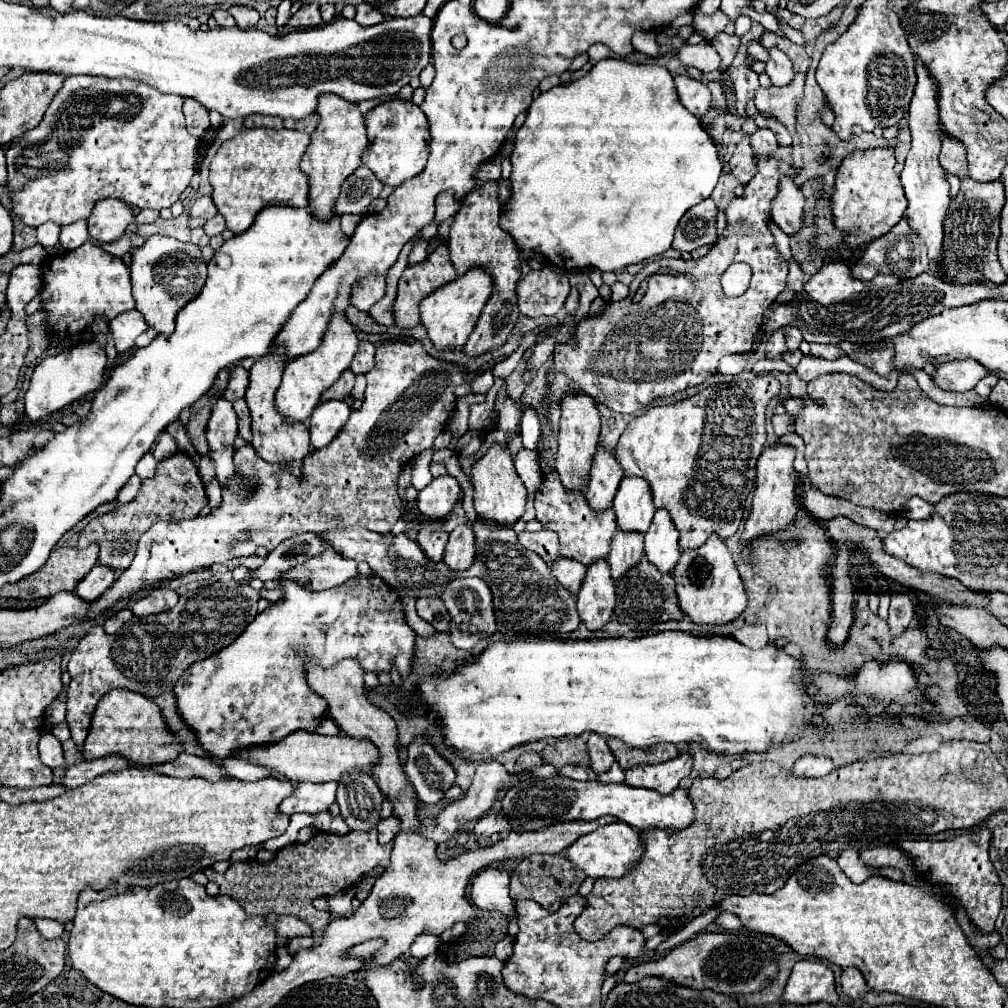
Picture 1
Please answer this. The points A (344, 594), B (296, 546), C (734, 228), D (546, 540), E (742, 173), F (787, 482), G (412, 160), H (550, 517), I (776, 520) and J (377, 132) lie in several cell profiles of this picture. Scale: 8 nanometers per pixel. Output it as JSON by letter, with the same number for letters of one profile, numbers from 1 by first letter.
{"A":1,"B":2,"C":3,"D":4,"E":5,"F":6,"G":7,"H":8,"I":6,"J":7}

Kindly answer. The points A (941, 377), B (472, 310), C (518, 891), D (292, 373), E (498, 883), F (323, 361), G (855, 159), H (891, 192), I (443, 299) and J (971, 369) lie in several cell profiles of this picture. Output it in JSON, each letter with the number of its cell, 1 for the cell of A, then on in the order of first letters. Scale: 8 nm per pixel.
{"A":1,"B":2,"C":3,"D":4,"E":5,"F":4,"G":6,"H":6,"I":2,"J":1}

